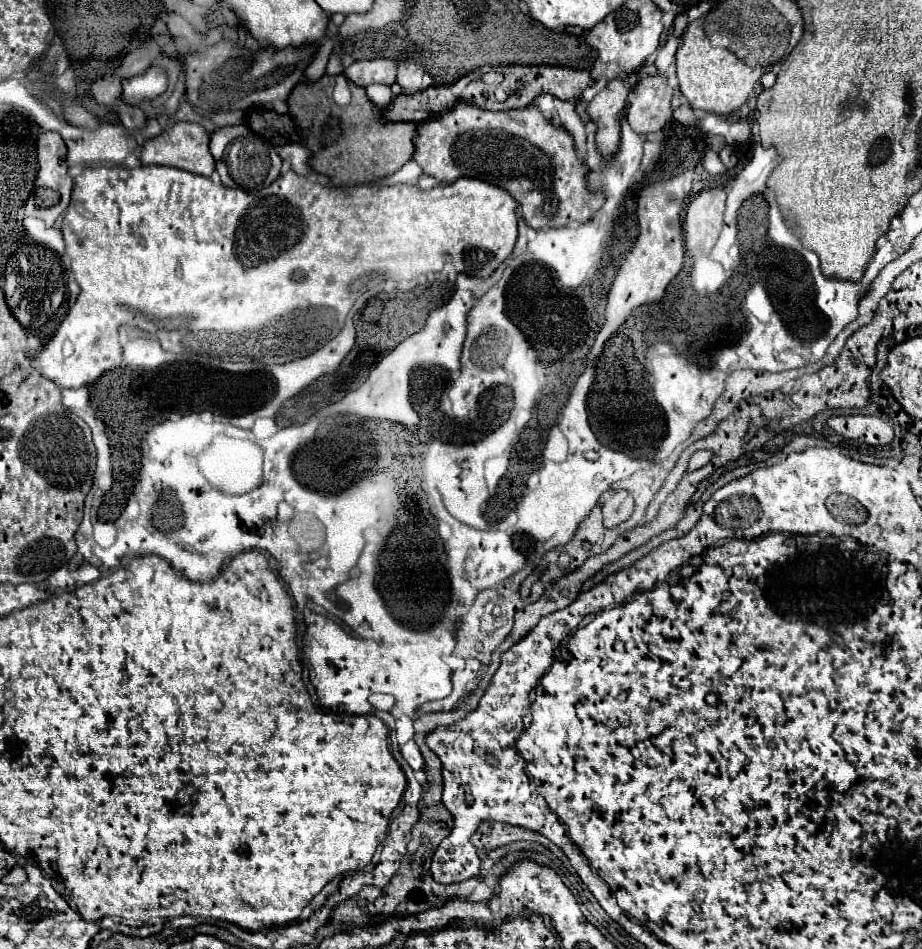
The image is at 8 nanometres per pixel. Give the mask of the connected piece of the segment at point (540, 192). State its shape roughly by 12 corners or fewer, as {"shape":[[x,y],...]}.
{"shape":[[536,104],[454,106],[412,160],[438,182],[504,188],[534,230],[606,200]]}

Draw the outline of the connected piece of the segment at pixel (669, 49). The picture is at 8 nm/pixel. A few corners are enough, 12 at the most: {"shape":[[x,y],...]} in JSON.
{"shape":[[672,34],[658,48],[656,66],[664,72],[672,62],[678,42]]}

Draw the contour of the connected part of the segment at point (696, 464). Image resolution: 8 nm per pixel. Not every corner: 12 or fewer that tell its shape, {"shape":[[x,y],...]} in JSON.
{"shape":[[694,452],[688,470],[702,468],[712,458],[710,452]]}

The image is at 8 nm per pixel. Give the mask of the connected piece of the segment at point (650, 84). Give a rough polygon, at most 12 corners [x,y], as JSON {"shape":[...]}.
{"shape":[[676,75],[644,76],[626,120],[638,134],[672,122]]}

